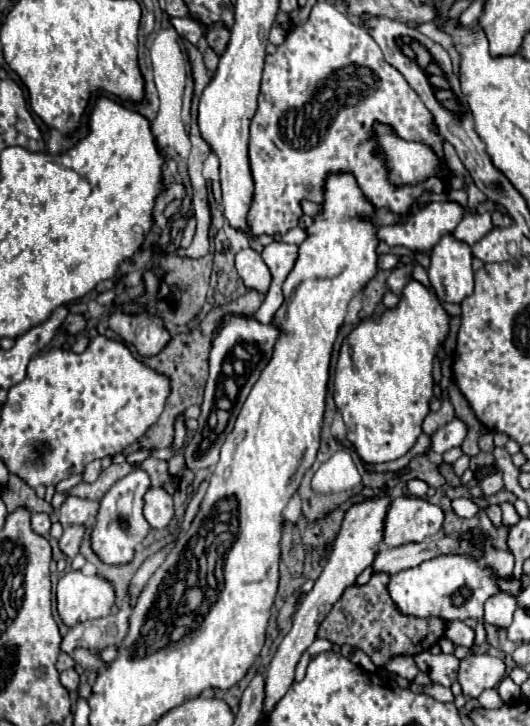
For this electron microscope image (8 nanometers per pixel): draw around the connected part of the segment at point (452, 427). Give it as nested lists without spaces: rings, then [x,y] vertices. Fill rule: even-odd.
[[[452,419],[444,427],[440,427],[434,435],[430,435],[430,453],[442,455],[452,447],[460,447],[466,437],[466,425],[460,419]]]

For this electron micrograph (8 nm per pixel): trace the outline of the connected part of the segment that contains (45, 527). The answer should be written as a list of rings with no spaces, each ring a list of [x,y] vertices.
[[[34,513],[30,519],[32,531],[38,535],[46,535],[50,531],[50,517],[46,513]]]

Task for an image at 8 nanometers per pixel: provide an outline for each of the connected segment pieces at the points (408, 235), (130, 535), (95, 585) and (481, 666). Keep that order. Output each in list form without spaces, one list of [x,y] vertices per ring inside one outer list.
[[[430,203],[410,217],[406,225],[380,226],[377,238],[390,247],[404,245],[412,251],[426,251],[432,249],[444,235],[452,233],[462,217],[464,209],[458,203]]]
[[[134,469],[124,479],[116,481],[100,499],[100,509],[92,525],[90,543],[94,553],[106,565],[124,565],[134,559],[136,547],[150,533],[150,523],[144,519],[144,495],[150,489],[150,479],[142,469]]]
[[[68,571],[56,585],[56,603],[62,623],[74,627],[86,619],[108,617],[114,605],[114,589],[98,575],[86,577],[82,571]]]
[[[468,655],[460,661],[458,683],[466,697],[478,697],[484,689],[494,689],[506,677],[506,665],[500,657]]]

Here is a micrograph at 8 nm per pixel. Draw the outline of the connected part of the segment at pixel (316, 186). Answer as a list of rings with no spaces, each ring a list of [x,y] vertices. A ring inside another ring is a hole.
[[[318,1],[310,11],[308,21],[304,25],[292,27],[286,35],[286,41],[278,45],[276,53],[266,55],[258,111],[250,125],[248,147],[250,171],[254,179],[254,195],[248,209],[250,233],[254,237],[262,233],[274,237],[284,235],[292,227],[298,227],[298,221],[304,215],[302,201],[314,201],[318,205],[324,203],[324,179],[328,179],[330,173],[354,175],[364,197],[376,209],[388,209],[396,215],[408,213],[424,191],[446,191],[446,179],[442,179],[440,175],[432,175],[416,185],[394,185],[388,177],[390,171],[386,165],[386,157],[380,149],[378,135],[374,133],[374,123],[388,125],[392,133],[404,141],[428,143],[438,159],[444,157],[444,137],[434,131],[432,113],[424,107],[422,99],[406,83],[402,73],[384,61],[380,47],[366,29],[352,23],[336,5],[328,1]],[[306,185],[310,185],[312,189],[306,191]]]

